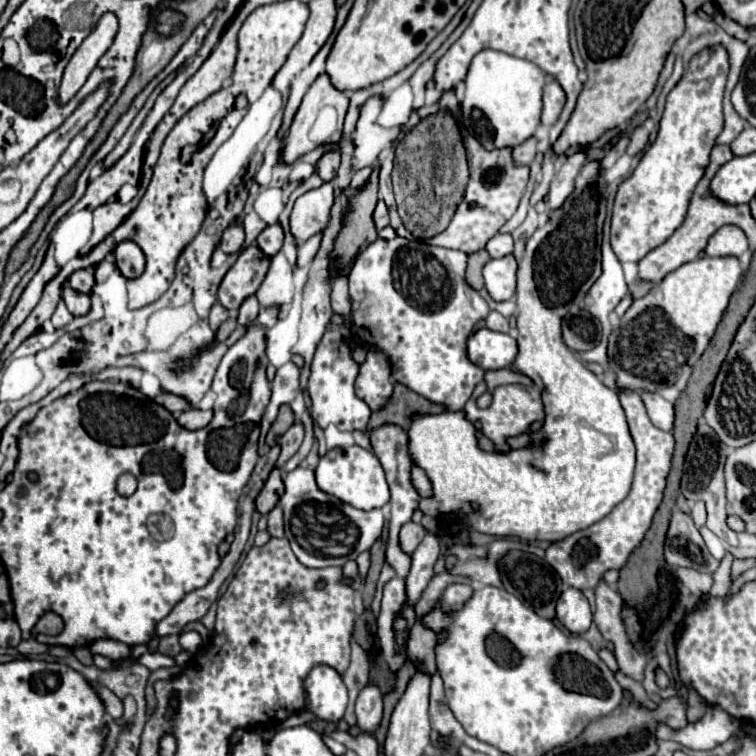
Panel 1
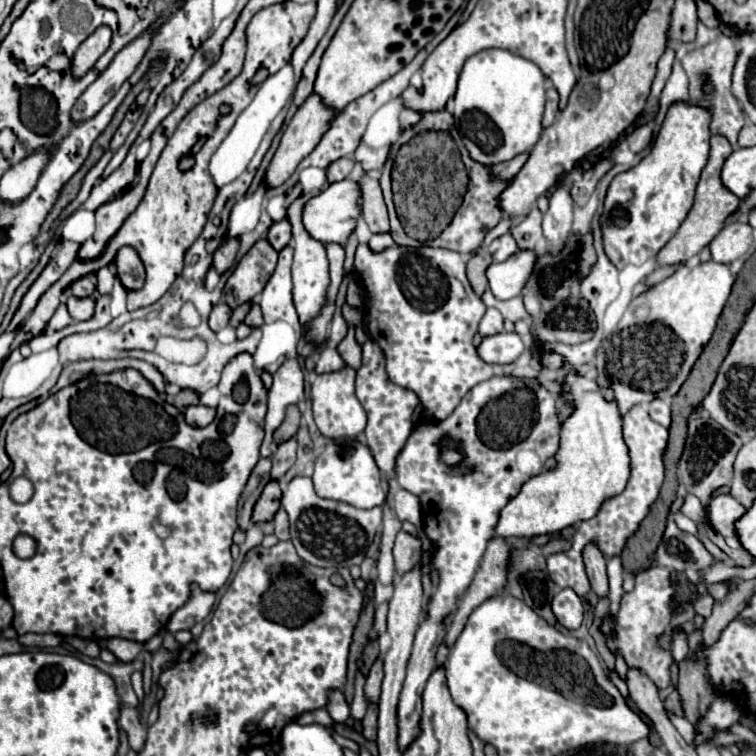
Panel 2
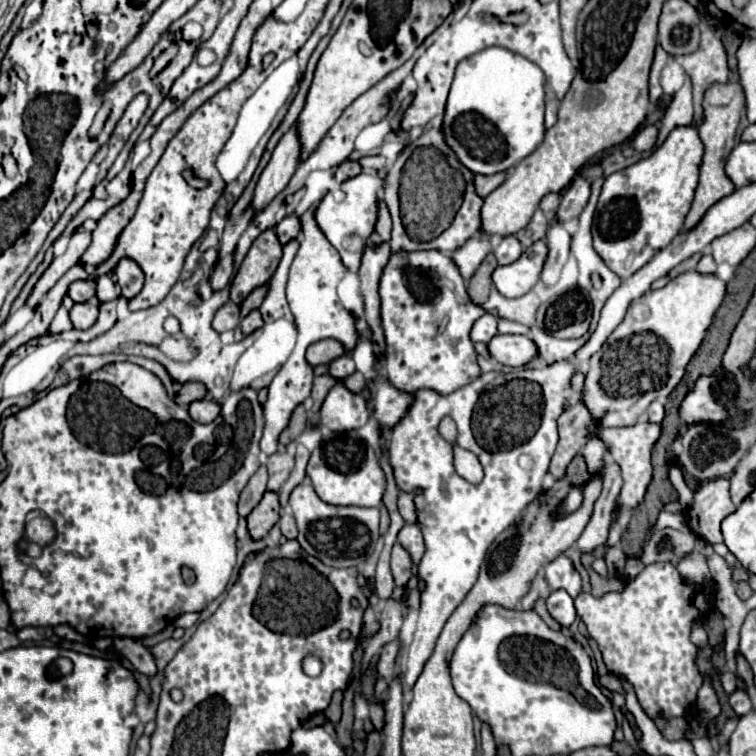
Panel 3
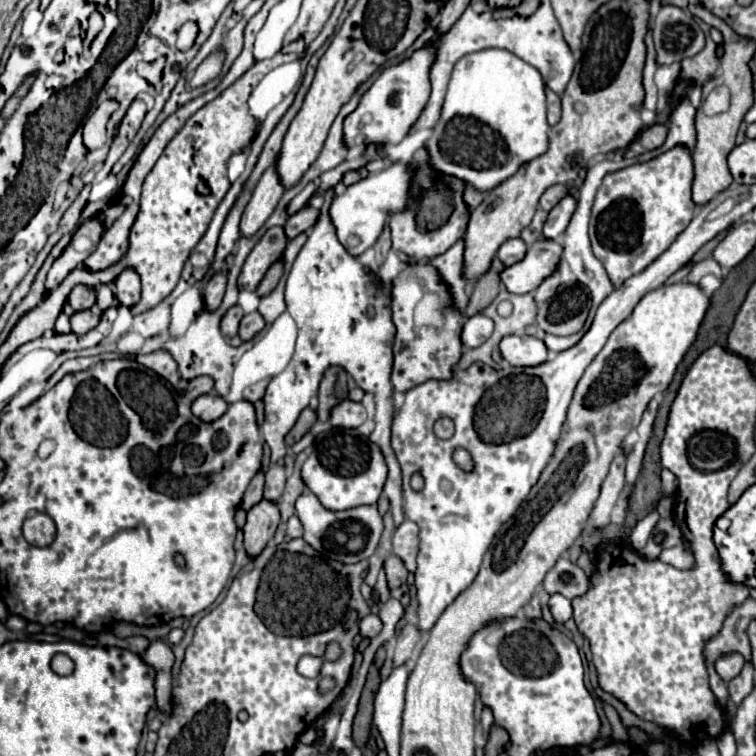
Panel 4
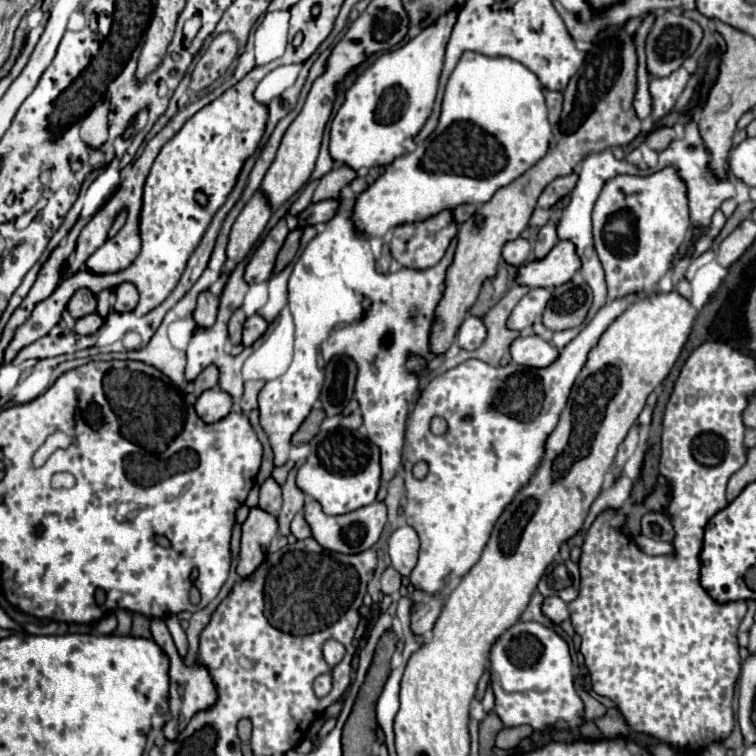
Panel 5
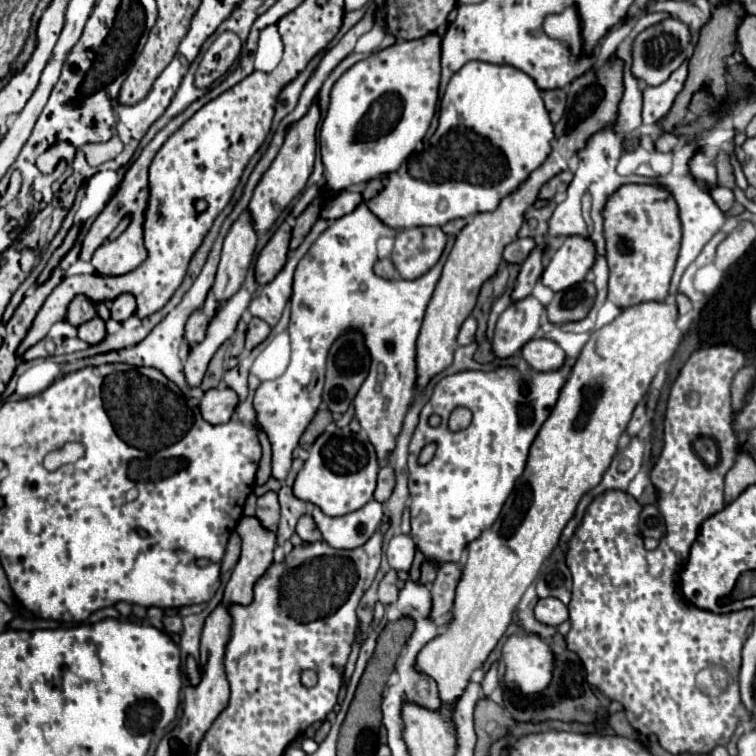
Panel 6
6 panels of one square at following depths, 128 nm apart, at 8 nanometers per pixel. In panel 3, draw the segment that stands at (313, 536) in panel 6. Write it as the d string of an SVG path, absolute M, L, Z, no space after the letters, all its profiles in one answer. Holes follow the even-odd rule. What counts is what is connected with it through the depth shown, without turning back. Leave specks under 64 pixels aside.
M286 508L286 510L282 510L282 516L280 516L280 522L278 522L278 526L280 526L280 530L282 530L282 534L290 540L290 538L296 538L298 536L298 528L296 528L296 520L294 520L294 516L292 516L292 512L290 512L290 508Z

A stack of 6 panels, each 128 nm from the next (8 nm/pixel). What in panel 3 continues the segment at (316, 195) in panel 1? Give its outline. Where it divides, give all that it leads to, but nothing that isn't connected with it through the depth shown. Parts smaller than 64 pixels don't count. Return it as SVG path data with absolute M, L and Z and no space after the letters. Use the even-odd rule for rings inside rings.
M360 174L356 178L342 182L342 190L346 194L346 198L342 202L336 202L332 194L326 194L326 198L320 202L320 206L316 210L316 222L318 222L320 230L326 234L330 244L340 252L340 256L350 272L356 272L360 268L360 260L362 260L362 254L366 248L364 240L368 240L370 234L374 232L374 226L378 220L378 194L382 188L384 188L382 178Z

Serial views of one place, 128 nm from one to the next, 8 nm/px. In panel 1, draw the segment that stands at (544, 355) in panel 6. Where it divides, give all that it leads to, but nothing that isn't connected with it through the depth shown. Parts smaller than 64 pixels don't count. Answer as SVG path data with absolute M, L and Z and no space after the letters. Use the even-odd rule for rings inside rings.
M482 328L468 338L468 358L484 370L508 368L518 354L518 344L510 334Z

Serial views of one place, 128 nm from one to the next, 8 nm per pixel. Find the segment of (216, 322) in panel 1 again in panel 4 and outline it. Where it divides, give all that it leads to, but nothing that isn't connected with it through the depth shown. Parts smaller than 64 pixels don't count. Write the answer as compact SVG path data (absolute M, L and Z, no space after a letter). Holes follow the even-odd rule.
M232 306L232 308L226 312L226 316L224 316L224 320L222 320L222 332L224 332L224 336L232 338L232 336L238 334L238 324L240 324L242 316L244 316L244 312L242 312L240 306Z

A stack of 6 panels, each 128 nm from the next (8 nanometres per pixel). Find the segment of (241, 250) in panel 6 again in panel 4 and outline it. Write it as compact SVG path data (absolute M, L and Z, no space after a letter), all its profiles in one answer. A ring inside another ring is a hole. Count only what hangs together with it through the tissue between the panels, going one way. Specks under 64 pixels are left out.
M272 164L260 178L260 182L242 214L240 234L246 238L252 238L264 226L264 222L270 218L270 214L274 212L282 194L284 194L284 188L278 180L276 164Z

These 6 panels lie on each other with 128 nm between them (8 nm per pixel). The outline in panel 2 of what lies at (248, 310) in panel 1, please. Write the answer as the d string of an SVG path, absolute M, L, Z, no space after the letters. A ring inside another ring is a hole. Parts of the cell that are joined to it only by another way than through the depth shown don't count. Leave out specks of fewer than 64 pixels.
M254 304L254 306L252 306L252 310L248 312L248 316L246 316L244 324L246 324L246 326L250 326L250 328L258 328L258 326L262 326L262 324L264 324L264 320L262 320L262 310L260 310L260 306L258 306L258 304Z

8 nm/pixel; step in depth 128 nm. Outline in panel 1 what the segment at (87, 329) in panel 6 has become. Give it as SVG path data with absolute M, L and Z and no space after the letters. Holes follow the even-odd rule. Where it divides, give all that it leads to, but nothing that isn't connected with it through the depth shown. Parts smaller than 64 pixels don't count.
M64 286L62 298L64 298L66 308L70 310L72 316L84 316L84 314L88 314L88 310L90 310L90 296L88 294L80 294L80 292Z

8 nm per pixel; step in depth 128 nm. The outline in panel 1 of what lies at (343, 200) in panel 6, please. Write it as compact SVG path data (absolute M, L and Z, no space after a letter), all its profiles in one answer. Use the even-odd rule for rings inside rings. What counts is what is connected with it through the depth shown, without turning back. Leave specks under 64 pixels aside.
M280 224L268 226L266 230L260 232L260 236L258 236L256 242L258 242L258 246L260 246L260 250L264 254L268 254L268 256L278 254L278 250L282 248L282 242L284 242L284 230L282 230L282 226Z

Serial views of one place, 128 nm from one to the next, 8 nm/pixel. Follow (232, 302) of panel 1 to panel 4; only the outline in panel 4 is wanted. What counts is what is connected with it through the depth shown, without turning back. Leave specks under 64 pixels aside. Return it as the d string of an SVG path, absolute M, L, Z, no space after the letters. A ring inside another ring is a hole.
M282 226L270 228L248 254L248 258L242 266L240 278L238 278L238 288L256 290L260 280L264 278L266 270L284 254L286 244L288 244L288 238L284 234L284 228Z

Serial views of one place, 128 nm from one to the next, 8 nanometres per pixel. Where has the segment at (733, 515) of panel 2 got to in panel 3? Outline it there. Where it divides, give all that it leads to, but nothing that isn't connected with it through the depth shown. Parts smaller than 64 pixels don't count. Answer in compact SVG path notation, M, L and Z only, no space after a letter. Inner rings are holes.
M714 478L700 482L694 490L694 502L684 512L690 530L702 538L706 544L720 544L722 520L736 510L728 494L730 480L728 478Z

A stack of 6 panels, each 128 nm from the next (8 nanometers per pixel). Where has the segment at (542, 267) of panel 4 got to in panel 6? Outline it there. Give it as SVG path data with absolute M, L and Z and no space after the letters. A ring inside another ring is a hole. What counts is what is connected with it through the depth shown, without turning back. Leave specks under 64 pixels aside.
M568 236L550 258L542 274L542 284L554 292L566 290L586 278L588 270L594 266L594 260L596 246L590 238Z

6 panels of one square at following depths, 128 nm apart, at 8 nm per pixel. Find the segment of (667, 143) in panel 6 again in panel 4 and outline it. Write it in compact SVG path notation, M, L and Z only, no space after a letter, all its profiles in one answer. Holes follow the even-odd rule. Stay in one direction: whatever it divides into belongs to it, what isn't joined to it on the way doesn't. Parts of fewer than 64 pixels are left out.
M654 124L654 126L650 126L650 128L644 128L644 130L640 132L638 140L642 142L642 146L644 146L646 150L654 150L654 148L658 148L658 146L664 144L666 134L668 134L668 126L666 126L666 124Z

